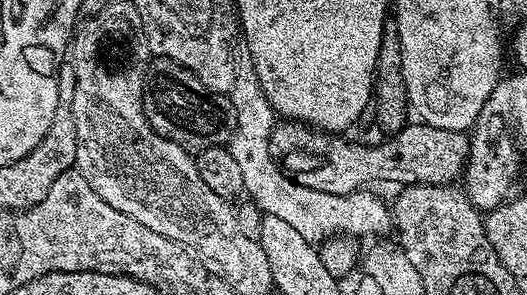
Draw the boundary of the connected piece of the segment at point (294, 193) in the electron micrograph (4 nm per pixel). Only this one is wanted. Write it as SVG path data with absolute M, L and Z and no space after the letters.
M240 40L233 55L234 63L234 81L233 87L228 93L230 102L233 103L234 110L237 111L237 127L231 140L228 141L227 148L233 159L240 165L243 190L246 196L260 208L262 214L274 215L277 219L284 220L291 224L292 228L300 232L307 242L319 245L334 236L373 235L372 237L384 234L386 228L391 225L391 213L384 203L372 192L372 190L359 190L350 193L347 196L331 195L329 192L321 192L311 187L303 187L296 181L293 181L283 169L272 159L272 153L269 151L269 135L272 133L272 127L275 124L275 110L271 103L265 98L265 93L261 89L260 81L257 79L256 67L253 66L252 53L249 51L247 41Z

